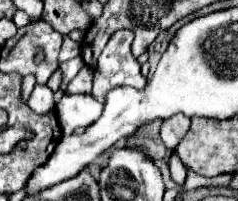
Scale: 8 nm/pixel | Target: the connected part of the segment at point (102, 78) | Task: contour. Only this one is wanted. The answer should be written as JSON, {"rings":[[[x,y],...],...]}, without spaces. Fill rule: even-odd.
{"rings":[[[118,30],[110,36],[94,68],[94,88],[90,94],[96,100],[104,102],[106,92],[114,86],[132,86],[138,90],[146,86],[146,78],[140,74],[140,64],[130,52],[132,40],[134,34],[130,30]]]}

